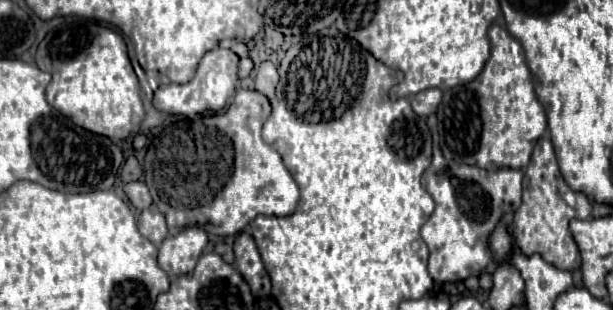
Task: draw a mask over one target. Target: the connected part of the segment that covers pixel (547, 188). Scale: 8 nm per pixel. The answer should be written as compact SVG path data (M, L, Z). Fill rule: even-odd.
M547 133L535 145L531 163L525 171L525 179L529 179L529 181L527 181L527 187L523 187L523 203L515 211L515 219L513 219L515 243L519 245L519 249L525 255L539 253L545 261L553 263L559 269L567 269L567 271L577 269L581 265L581 255L579 255L573 235L571 235L569 221L573 217L577 217L577 219L591 217L593 207L585 193L573 191L561 177L557 159L553 155L553 145L551 145L551 139Z

